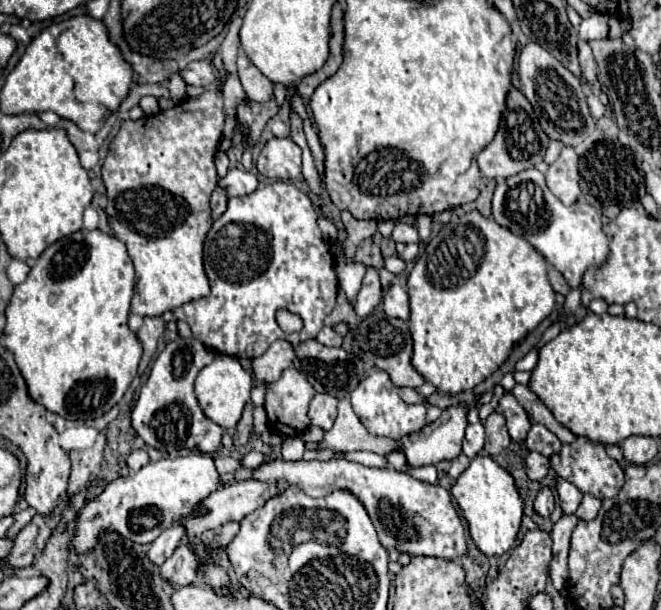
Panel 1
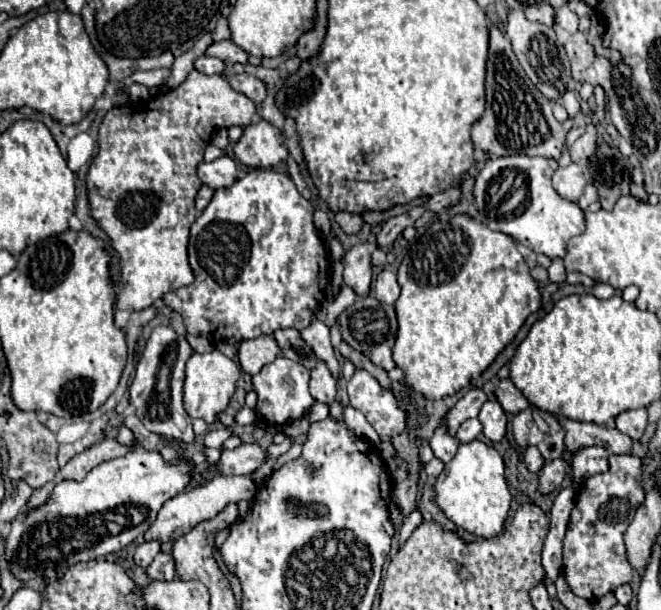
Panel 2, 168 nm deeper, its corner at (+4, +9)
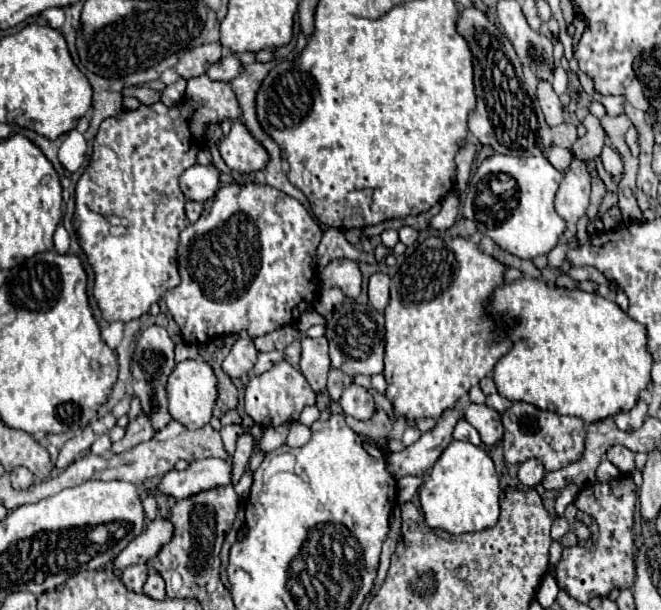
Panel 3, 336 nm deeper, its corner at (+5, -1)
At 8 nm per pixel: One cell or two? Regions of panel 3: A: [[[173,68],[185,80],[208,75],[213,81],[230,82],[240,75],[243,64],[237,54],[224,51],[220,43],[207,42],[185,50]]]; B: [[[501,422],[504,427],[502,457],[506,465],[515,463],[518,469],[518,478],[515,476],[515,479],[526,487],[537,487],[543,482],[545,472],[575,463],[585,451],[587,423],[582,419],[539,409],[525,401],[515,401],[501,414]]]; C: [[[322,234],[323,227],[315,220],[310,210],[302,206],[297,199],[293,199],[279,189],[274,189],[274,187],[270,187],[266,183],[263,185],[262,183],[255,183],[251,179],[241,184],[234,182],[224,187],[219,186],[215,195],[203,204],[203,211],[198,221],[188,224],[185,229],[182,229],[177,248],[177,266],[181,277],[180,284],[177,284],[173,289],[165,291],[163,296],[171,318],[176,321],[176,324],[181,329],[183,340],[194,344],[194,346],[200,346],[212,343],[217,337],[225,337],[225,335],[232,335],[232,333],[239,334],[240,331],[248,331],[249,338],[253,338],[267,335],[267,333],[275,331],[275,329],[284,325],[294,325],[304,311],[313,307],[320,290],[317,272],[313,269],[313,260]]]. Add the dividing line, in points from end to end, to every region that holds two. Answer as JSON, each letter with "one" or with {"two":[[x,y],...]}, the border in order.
{"A":{"two":[[224,51],[214,63],[205,74]]},"B":{"two":[[516,465],[533,457],[541,463],[545,471]]},"C":"one"}

